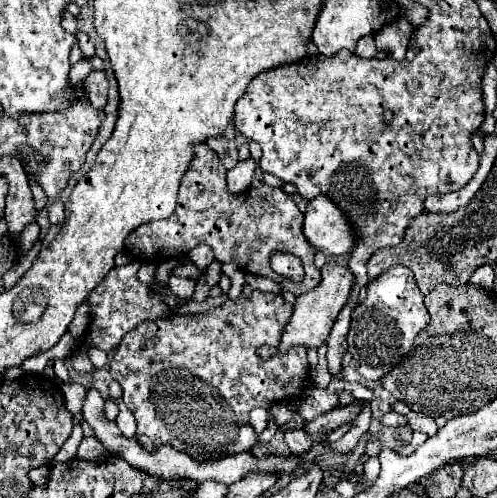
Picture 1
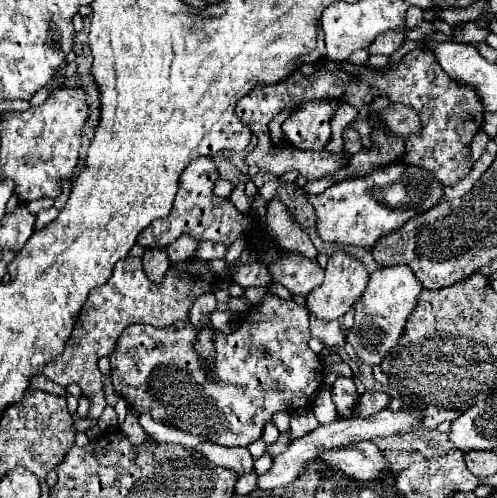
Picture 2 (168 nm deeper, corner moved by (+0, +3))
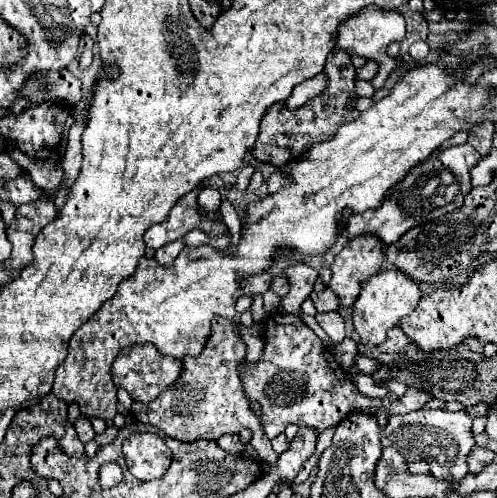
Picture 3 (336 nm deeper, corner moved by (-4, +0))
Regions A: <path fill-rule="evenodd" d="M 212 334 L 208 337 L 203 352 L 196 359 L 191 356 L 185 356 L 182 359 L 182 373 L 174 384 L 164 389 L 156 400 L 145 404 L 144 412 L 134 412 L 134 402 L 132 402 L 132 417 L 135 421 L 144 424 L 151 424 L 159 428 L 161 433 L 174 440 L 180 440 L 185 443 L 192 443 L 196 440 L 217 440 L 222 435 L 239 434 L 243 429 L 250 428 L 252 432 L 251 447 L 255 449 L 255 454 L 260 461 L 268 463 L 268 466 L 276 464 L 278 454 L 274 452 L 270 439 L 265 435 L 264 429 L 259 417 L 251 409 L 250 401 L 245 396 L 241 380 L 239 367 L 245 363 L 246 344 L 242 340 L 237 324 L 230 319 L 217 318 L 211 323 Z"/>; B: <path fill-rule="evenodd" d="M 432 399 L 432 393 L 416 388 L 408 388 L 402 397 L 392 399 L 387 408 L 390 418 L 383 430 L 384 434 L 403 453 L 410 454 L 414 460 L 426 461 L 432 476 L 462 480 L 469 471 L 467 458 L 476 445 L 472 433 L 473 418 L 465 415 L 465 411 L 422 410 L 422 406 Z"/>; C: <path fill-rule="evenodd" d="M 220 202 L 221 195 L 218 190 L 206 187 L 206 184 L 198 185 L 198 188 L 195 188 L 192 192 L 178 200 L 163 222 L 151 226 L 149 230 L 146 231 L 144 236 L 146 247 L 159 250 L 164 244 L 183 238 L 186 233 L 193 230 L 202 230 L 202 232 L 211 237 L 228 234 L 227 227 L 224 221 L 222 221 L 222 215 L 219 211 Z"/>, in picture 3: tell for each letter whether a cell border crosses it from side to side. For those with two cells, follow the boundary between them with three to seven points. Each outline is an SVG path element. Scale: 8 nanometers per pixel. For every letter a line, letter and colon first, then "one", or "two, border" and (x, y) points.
A: one
B: two, border (421, 409), (405, 413), (390, 415)
C: two, border (205, 187), (202, 187), (197, 192), (197, 207), (202, 212), (218, 211)

